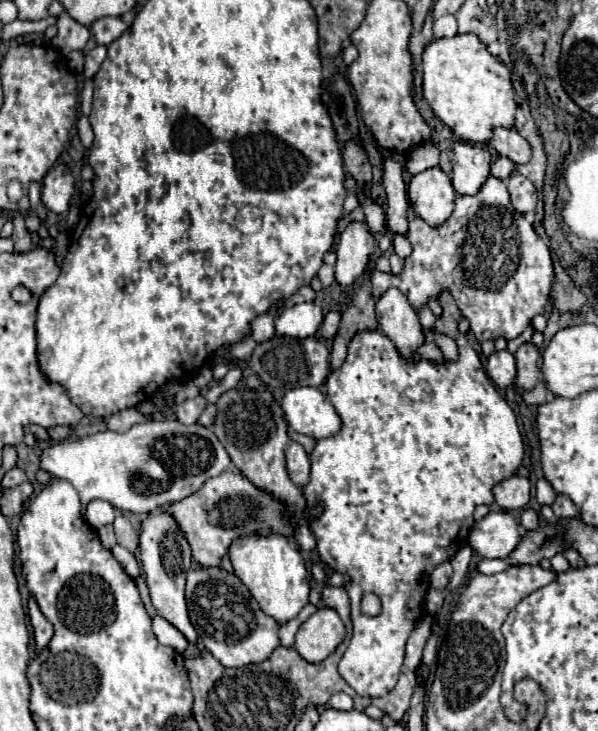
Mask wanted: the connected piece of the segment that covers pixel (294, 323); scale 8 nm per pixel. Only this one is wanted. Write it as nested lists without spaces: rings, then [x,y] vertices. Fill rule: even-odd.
[[[315,302],[293,304],[287,306],[275,318],[275,334],[291,336],[291,338],[307,338],[313,336],[323,320],[323,312]]]

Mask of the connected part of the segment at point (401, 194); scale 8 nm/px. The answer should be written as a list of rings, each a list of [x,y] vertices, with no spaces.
[[[379,148],[383,158],[383,188],[387,192],[387,228],[393,234],[405,234],[407,224],[407,188],[403,182],[403,168],[397,160],[391,158],[387,148]]]

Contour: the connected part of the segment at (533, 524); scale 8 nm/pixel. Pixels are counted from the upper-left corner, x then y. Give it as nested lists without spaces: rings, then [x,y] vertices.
[[[523,508],[519,522],[521,522],[521,526],[523,526],[525,530],[537,528],[537,526],[539,526],[539,514],[537,514],[533,508]]]

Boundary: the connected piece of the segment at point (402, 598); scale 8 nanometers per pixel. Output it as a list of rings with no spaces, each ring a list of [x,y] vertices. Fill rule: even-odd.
[[[443,290],[437,296],[443,314],[435,318],[433,328],[447,334],[449,338],[453,338],[457,342],[457,350],[459,350],[459,358],[455,362],[449,360],[441,360],[441,362],[433,362],[433,360],[415,360],[415,362],[407,362],[395,348],[395,344],[385,336],[379,334],[379,330],[365,330],[365,332],[357,332],[349,346],[347,346],[347,358],[343,362],[343,366],[339,370],[333,370],[327,378],[327,398],[333,404],[335,412],[341,418],[341,430],[329,438],[321,438],[317,440],[313,452],[309,454],[311,458],[311,480],[309,484],[303,488],[303,494],[307,498],[307,506],[315,506],[315,504],[323,504],[323,514],[319,516],[319,520],[311,520],[309,528],[313,532],[313,536],[317,538],[317,552],[319,558],[335,572],[347,574],[349,576],[349,584],[345,586],[349,598],[351,598],[351,620],[353,620],[353,636],[351,642],[343,654],[343,658],[339,660],[339,674],[343,676],[343,680],[361,696],[369,696],[369,698],[377,698],[377,696],[385,696],[387,692],[393,690],[393,686],[397,684],[399,678],[399,670],[403,664],[403,656],[405,656],[405,642],[411,634],[411,630],[415,628],[415,624],[419,620],[423,620],[427,616],[425,610],[425,594],[429,590],[429,576],[433,572],[433,568],[437,568],[441,562],[447,562],[455,556],[455,552],[467,544],[467,536],[469,536],[469,528],[473,526],[473,510],[479,504],[491,504],[493,502],[493,494],[491,488],[509,478],[511,474],[517,472],[517,468],[521,466],[523,460],[523,438],[517,426],[517,418],[515,412],[511,410],[511,406],[505,402],[505,398],[497,392],[497,388],[491,384],[489,376],[485,374],[481,362],[479,362],[479,354],[471,348],[471,344],[467,342],[467,336],[457,328],[459,320],[461,320],[461,312],[453,300],[453,296]],[[373,592],[379,596],[381,600],[381,612],[377,616],[365,616],[361,612],[361,598],[363,594]]]

